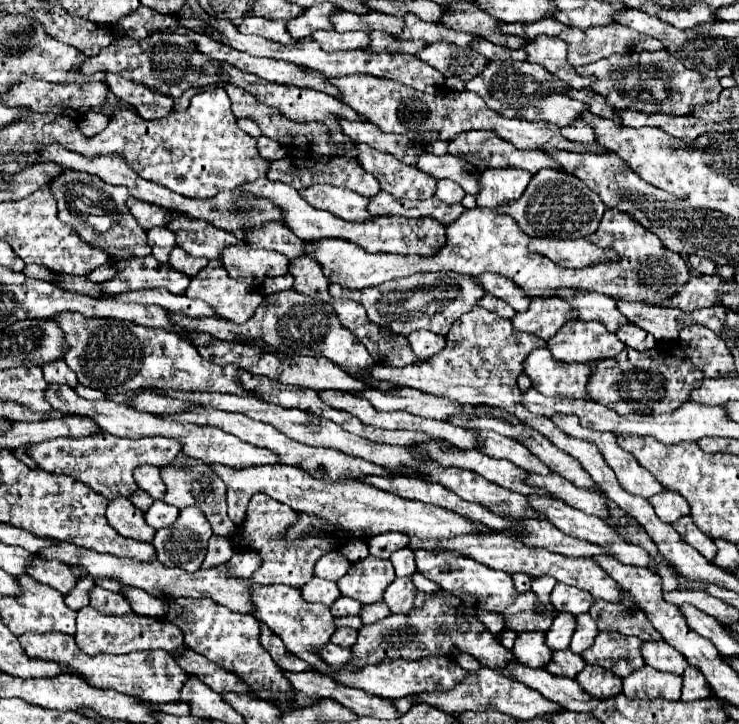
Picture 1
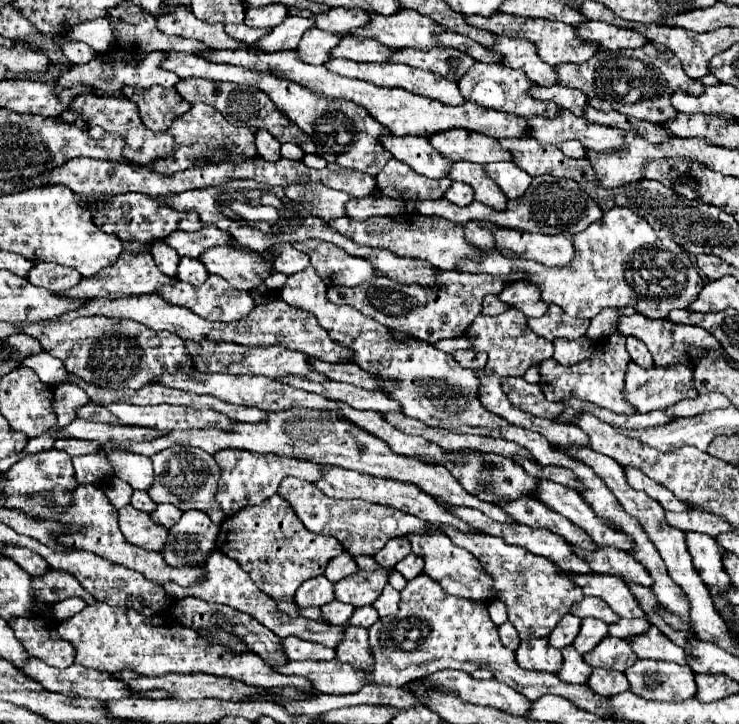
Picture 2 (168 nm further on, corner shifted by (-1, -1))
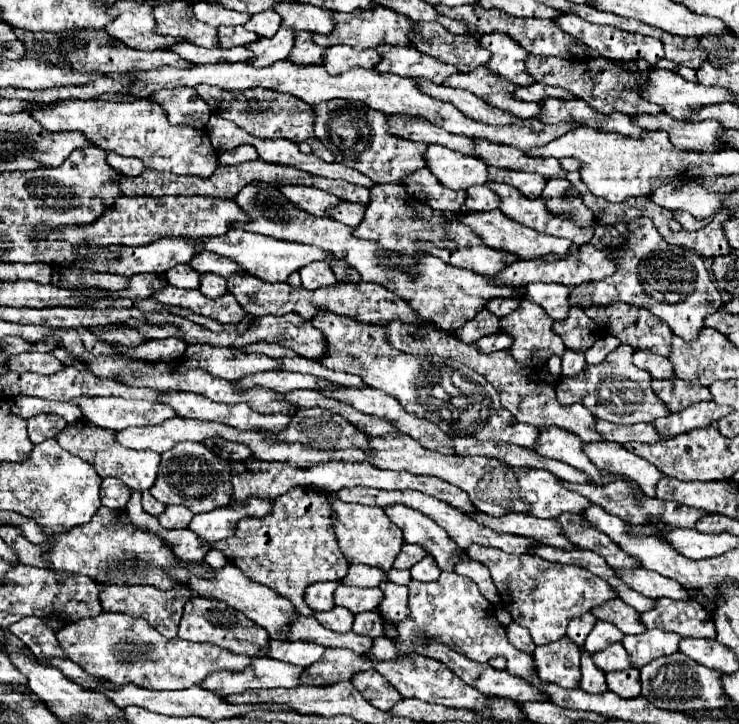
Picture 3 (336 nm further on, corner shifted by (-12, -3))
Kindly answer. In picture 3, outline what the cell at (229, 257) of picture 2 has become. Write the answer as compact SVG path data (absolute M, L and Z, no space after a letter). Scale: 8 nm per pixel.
M204 250L204 254L196 254L196 258L192 258L190 266L192 266L196 272L200 272L200 274L212 272L212 274L220 274L220 276L224 276L224 278L230 278L230 276L234 276L234 274L246 274L246 272L238 266L238 262L234 262L234 260L226 258L226 256L218 256L218 254L214 254L214 252L206 252L206 250Z

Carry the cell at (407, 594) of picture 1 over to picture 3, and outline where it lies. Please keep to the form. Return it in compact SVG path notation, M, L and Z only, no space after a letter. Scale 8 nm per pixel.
M384 580L380 584L382 592L384 592L384 600L380 604L380 614L386 622L390 624L398 624L400 620L408 618L410 608L408 608L408 588L400 586L400 584L392 584L388 580Z

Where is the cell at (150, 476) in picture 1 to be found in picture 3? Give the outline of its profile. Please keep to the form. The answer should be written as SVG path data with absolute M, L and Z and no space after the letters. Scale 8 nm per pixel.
M80 420L76 422L76 426L66 426L56 438L58 438L58 444L76 454L78 458L90 462L98 476L106 478L106 476L116 476L118 480L122 480L128 488L132 490L150 490L156 482L156 476L158 476L158 466L160 466L160 454L156 452L138 452L138 450L128 450L124 446L120 446L114 438L112 438L114 432L110 430L104 430L104 428L98 428L98 426L92 426L88 420Z

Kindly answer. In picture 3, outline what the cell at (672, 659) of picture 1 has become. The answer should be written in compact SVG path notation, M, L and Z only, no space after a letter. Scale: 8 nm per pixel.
M646 630L636 636L624 636L622 644L628 650L634 668L640 668L660 656L668 656L678 652L682 636L676 632L666 632L666 630Z

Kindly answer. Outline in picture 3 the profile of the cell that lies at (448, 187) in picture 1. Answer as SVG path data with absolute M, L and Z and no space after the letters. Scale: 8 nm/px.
M470 186L468 190L468 198L466 198L466 210L470 212L490 212L494 208L498 208L498 196L486 188L486 186Z

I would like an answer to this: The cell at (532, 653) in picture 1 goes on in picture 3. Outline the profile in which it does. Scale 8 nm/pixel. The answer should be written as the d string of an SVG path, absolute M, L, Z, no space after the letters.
M570 638L536 646L534 662L536 672L544 682L556 682L564 688L578 686L580 682L580 648Z

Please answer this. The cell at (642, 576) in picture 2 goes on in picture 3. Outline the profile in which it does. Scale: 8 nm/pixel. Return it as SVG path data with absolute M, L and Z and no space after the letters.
M622 568L614 570L616 576L628 584L632 590L648 596L648 598L672 598L672 600L686 600L686 590L674 582L672 578L666 578L662 574L656 574L646 568Z

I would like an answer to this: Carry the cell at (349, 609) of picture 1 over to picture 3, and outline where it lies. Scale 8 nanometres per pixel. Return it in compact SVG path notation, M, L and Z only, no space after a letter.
M336 606L334 610L328 610L328 612L316 612L314 618L322 626L328 626L330 630L336 630L336 632L350 632L352 622L354 622L354 614L348 608L340 608L340 606Z

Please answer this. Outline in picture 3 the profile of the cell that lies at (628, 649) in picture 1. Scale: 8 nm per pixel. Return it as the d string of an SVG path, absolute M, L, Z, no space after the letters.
M616 642L612 646L608 646L606 650L592 654L594 664L604 670L604 672L612 672L612 670L626 670L632 666L630 654L626 652L626 648L622 646L622 642Z

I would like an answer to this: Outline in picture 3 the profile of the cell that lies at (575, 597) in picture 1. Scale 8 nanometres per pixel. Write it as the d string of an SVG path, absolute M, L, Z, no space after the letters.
M620 598L608 600L596 608L590 610L598 620L606 620L610 624L614 624L616 628L620 628L624 634L640 634L646 628L640 626L640 622L636 622L636 610L630 608L628 604L624 604Z

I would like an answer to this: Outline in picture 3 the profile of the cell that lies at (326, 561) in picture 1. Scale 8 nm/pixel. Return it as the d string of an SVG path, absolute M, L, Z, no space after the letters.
M350 564L350 570L342 578L342 584L346 584L346 586L378 586L382 580L386 580L382 570L376 570L372 566L364 566L364 564Z

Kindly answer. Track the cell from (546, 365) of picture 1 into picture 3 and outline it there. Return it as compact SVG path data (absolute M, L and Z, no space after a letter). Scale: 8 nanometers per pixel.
M620 344L614 352L610 352L604 362L586 366L576 376L562 376L556 384L556 396L564 404L580 402L596 418L608 420L614 424L638 424L638 422L654 422L656 418L664 416L664 402L652 394L650 380L652 376L646 370L640 370L632 364L634 348L628 344Z

